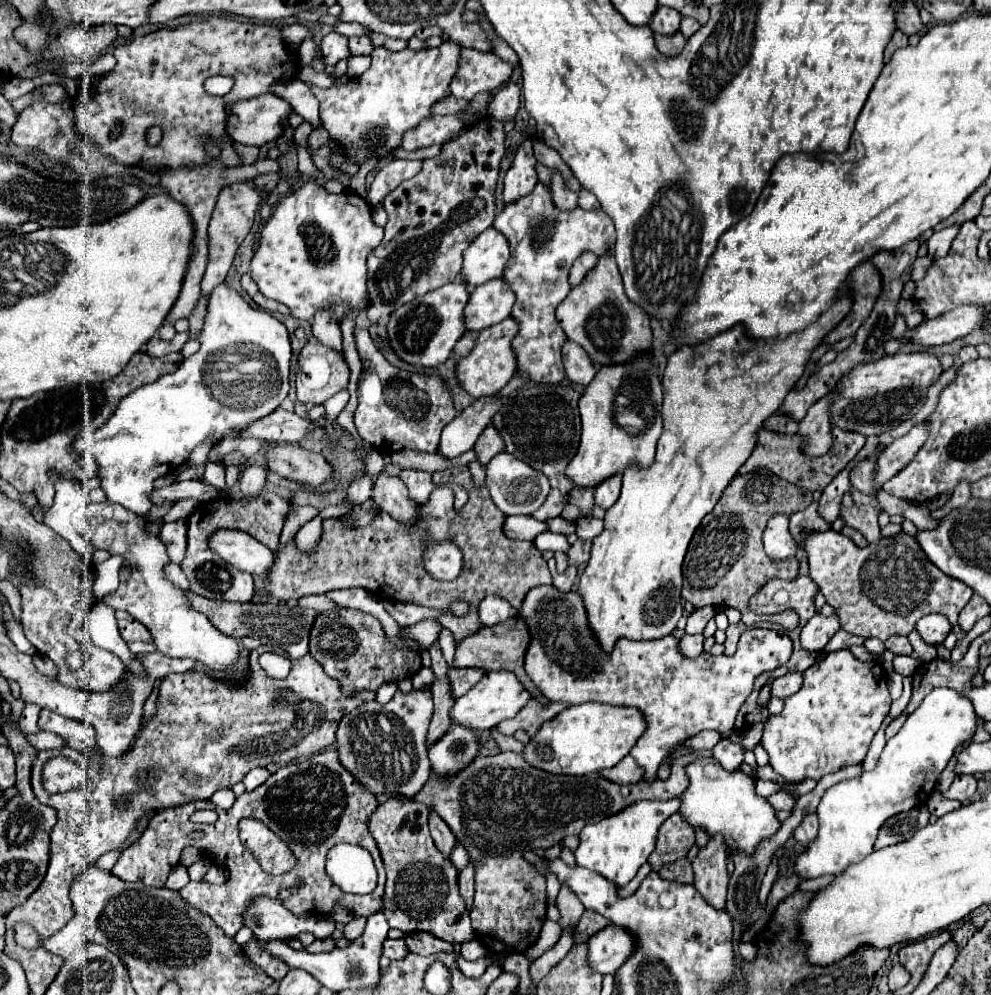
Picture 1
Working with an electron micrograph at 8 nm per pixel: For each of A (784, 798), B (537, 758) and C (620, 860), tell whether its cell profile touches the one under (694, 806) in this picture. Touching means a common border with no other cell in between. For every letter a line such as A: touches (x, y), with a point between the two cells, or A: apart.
A: touches (774, 810)
B: apart
C: touches (677, 805)

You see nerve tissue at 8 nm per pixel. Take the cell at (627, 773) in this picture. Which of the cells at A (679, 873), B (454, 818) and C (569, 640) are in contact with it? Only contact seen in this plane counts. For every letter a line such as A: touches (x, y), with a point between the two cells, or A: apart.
A: apart
B: touches (618, 782)
C: touches (638, 765)

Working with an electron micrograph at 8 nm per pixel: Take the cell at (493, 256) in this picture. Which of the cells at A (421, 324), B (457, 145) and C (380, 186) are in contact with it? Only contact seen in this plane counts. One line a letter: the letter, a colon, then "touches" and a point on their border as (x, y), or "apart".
A: touches (464, 282)
B: touches (468, 246)
C: apart

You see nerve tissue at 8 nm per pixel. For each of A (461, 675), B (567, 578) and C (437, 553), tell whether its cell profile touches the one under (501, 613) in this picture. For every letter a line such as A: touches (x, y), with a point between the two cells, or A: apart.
A: apart
B: apart
C: apart

